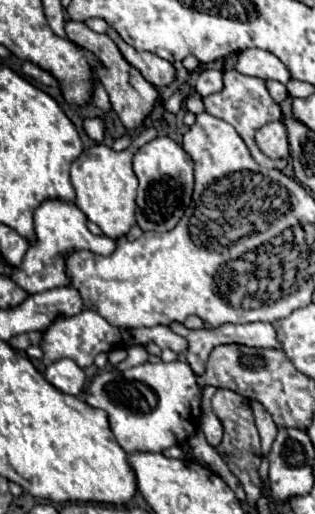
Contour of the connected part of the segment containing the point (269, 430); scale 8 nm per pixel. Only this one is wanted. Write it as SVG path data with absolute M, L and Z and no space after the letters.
M252 402L252 412L254 412L254 418L256 418L256 428L260 432L260 438L262 438L262 448L264 448L264 454L268 454L274 438L276 438L276 424L272 420L272 416L258 404L258 402Z

